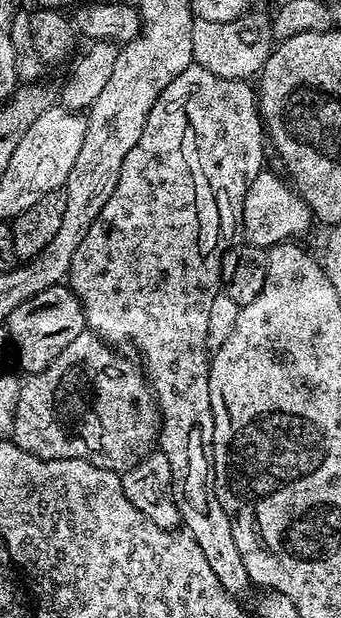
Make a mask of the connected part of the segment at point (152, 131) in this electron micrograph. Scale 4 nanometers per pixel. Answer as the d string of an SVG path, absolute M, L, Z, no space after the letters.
M191 64L179 74L159 95L155 107L147 115L147 123L143 127L143 135L131 151L127 151L127 159L123 159L123 167L119 171L119 183L115 183L115 191L111 199L99 211L95 223L83 235L83 243L75 251L71 259L67 284L72 289L73 294L81 301L81 307L85 312L85 324L88 332L96 333L103 341L108 341L114 347L122 347L130 341L135 348L141 352L141 357L145 360L143 373L148 384L153 390L153 396L157 398L157 406L161 408L163 435L169 443L162 445L162 452L167 455L167 463L171 463L171 475L173 476L173 502L177 505L177 510L181 516L181 525L193 536L195 543L199 543L199 551L207 559L207 564L211 571L215 571L215 576L219 583L229 593L242 595L251 589L251 582L248 571L244 569L243 556L241 556L238 544L232 535L232 517L225 513L223 507L217 504L214 496L213 475L211 466L213 456L209 444L213 441L213 412L211 411L211 391L209 390L209 363L211 360L211 350L207 345L207 319L210 318L211 303L223 285L223 269L221 273L221 257L213 253L217 249L217 240L221 237L221 205L217 202L217 193L213 190L213 185L233 184L233 193L237 199L244 199L251 183L266 168L265 165L265 145L267 149L267 134L265 122L261 120L261 110L259 108L259 97L254 86L249 81L232 81L211 75L203 67Z

